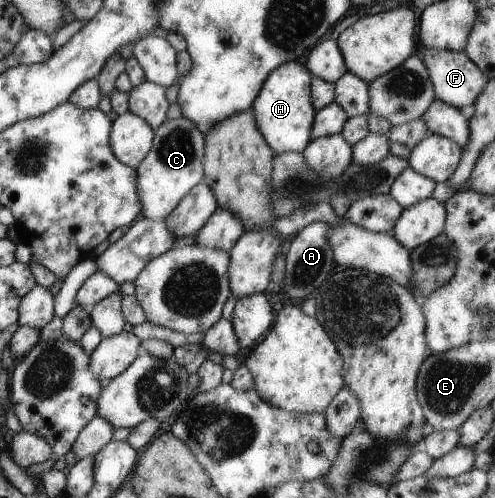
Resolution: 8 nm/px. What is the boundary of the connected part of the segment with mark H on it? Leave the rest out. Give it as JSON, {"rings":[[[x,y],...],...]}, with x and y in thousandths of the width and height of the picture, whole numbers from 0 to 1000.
{"rings":[[[600,122],[570,127],[545,143],[521,195],[507,215],[521,259],[527,259],[537,287],[556,307],[608,305],[626,287],[638,219],[630,211],[630,149]]]}

